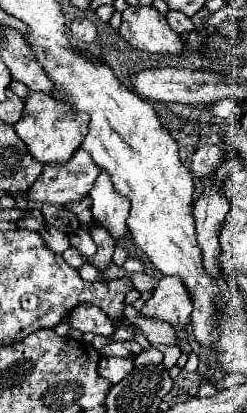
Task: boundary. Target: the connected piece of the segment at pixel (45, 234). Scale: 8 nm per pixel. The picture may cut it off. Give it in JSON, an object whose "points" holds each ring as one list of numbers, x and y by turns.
{"points":[[52,225,39,230,38,233,44,239,49,249,55,253,62,254,71,246,68,235,59,231]]}

